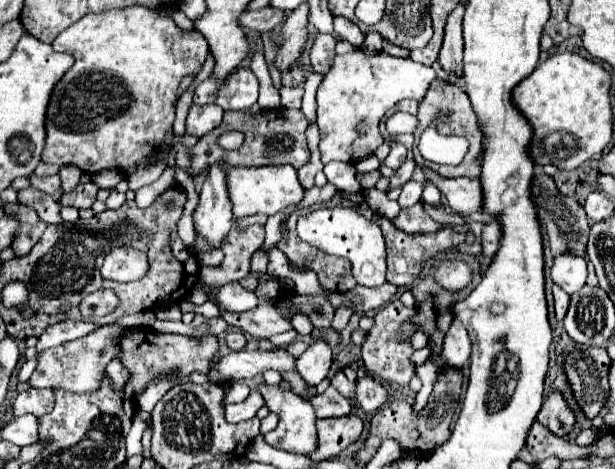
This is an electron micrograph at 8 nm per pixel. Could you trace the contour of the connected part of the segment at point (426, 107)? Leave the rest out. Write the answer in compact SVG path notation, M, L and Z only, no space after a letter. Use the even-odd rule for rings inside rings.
M433 80L425 98L419 102L419 126L415 130L415 144L413 144L413 154L415 154L415 162L417 166L427 166L435 172L439 172L441 176L447 176L447 178L455 178L455 176L467 176L467 178L479 178L479 154L481 154L481 132L477 130L477 118L475 118L475 112L471 108L471 102L469 102L469 96L457 86L457 84L449 84L445 80ZM435 114L449 114L449 122L447 122L447 128L437 128L441 134L455 134L455 136L465 136L469 140L469 150L463 158L461 164L457 166L441 166L441 164L435 164L435 162L429 162L421 156L419 152L419 136L423 134L423 130L429 126L429 120L435 116Z

